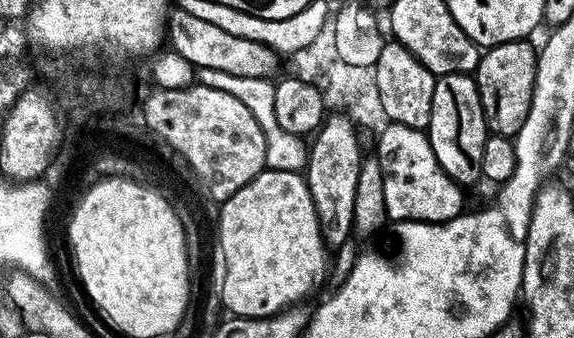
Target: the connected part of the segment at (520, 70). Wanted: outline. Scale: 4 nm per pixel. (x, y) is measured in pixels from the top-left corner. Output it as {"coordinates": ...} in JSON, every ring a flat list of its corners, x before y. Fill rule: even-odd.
{"coordinates":[[513,40,512,42,500,43,494,48,487,49,478,59,477,70,474,73,475,80,477,82,477,89,480,91,480,102,484,106,484,114,486,120,487,131,491,135,502,136,506,139,511,139,518,135,520,126,524,124,524,120,528,116,528,109,531,106,532,102,532,90,535,89,535,76,536,76,536,62,537,62,537,49,535,45,530,44,531,41,525,40]]}

